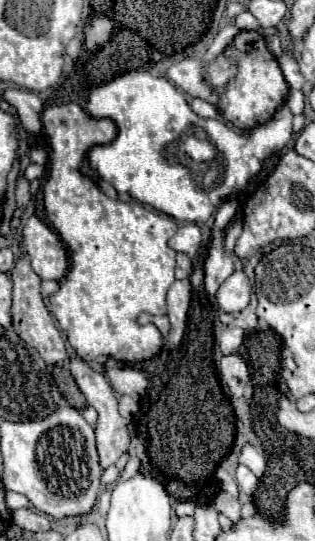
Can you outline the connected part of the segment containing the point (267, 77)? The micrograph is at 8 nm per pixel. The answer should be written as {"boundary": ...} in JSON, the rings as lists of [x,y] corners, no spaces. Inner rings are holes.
{"boundary":[[[241,31],[227,47],[227,55],[239,65],[239,75],[227,85],[219,101],[219,113],[239,129],[253,129],[273,117],[287,99],[287,83],[281,75],[277,59],[269,53],[263,35],[257,31]]]}

